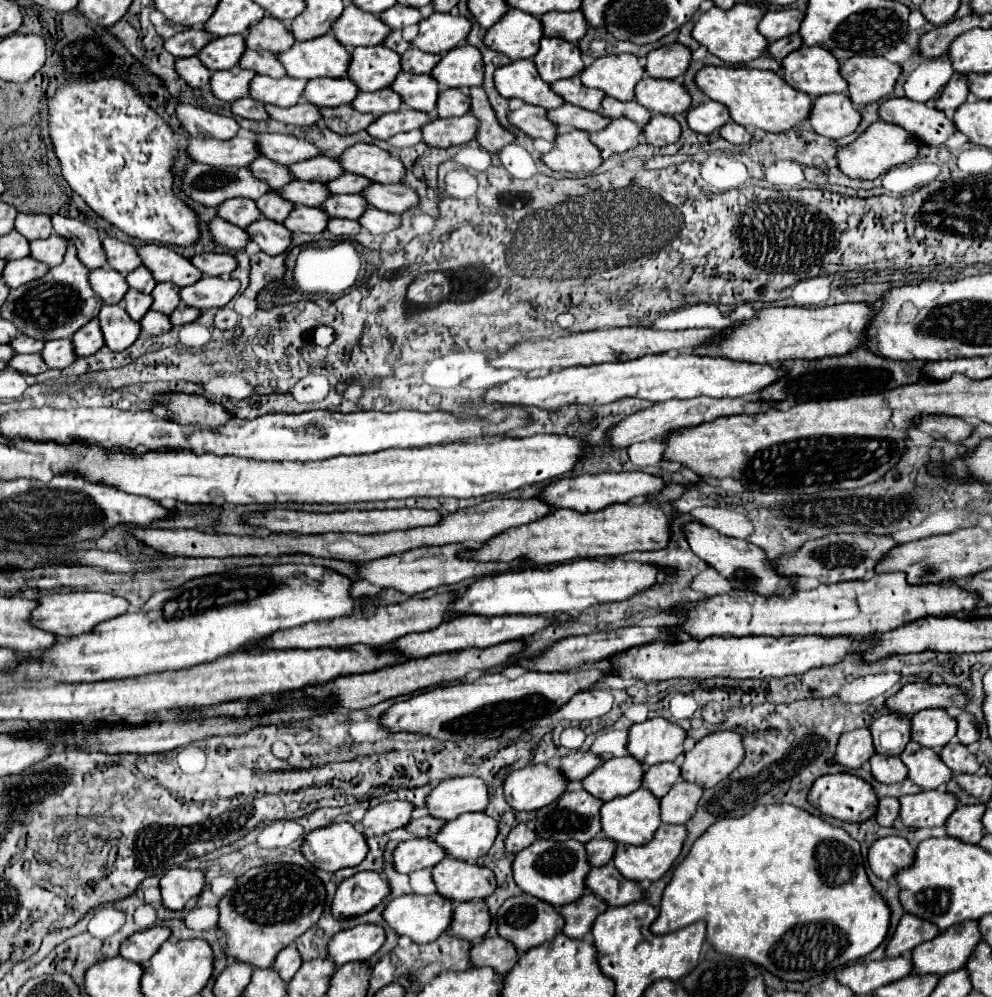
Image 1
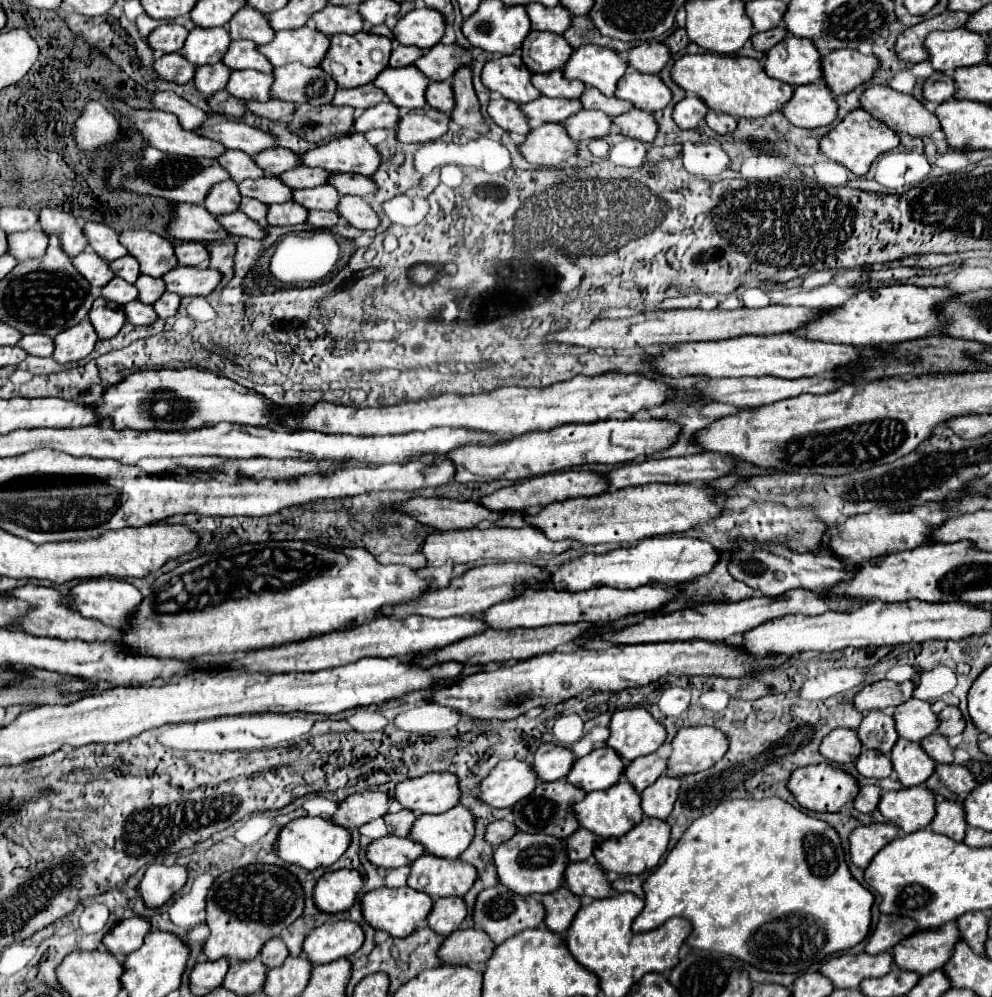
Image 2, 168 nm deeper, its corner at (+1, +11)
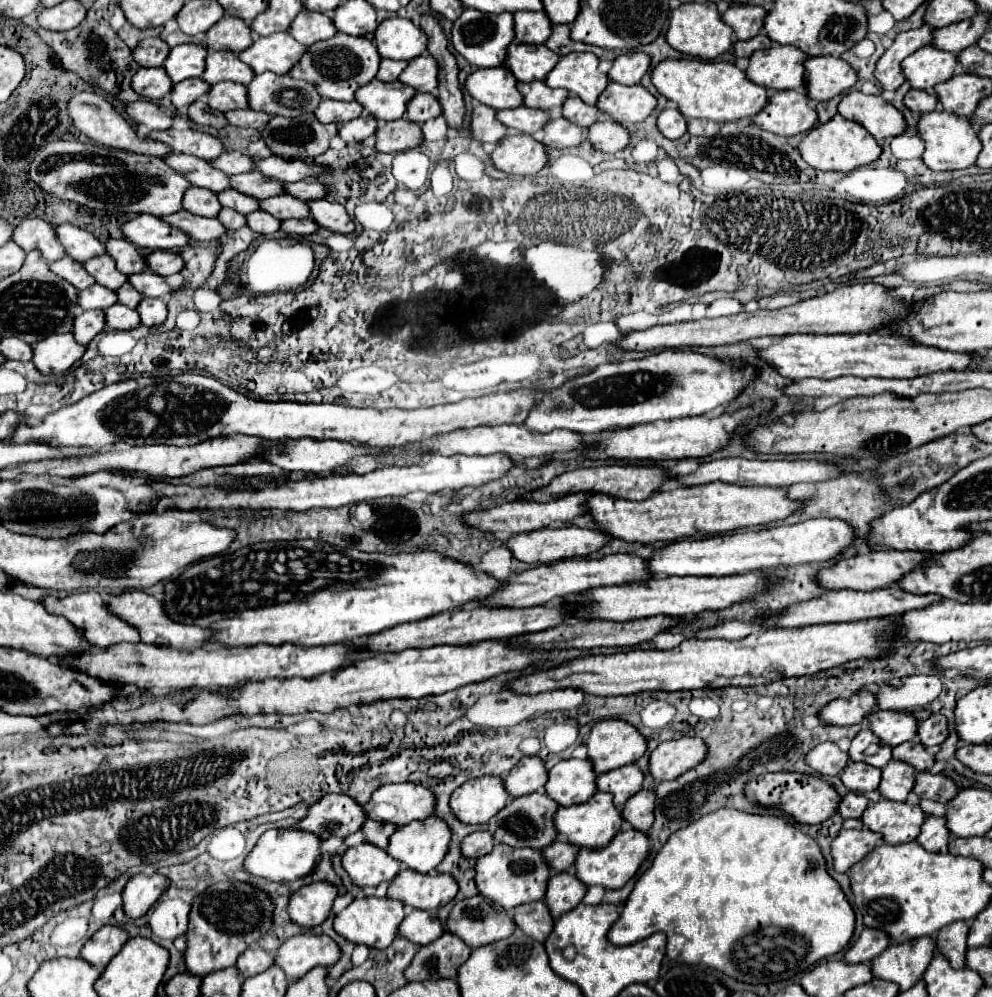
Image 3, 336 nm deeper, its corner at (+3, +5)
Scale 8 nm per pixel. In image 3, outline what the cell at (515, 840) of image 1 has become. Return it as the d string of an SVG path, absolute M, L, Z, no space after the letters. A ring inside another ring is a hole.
M477 831L477 833L467 835L467 839L463 839L461 851L469 859L479 859L487 855L493 849L493 845L495 845L495 839L489 831Z

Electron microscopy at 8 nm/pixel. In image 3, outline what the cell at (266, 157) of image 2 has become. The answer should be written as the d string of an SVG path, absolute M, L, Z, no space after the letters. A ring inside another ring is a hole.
M225 151L221 157L211 161L213 167L219 167L227 175L239 175L239 173L249 173L255 169L255 159L249 155L243 155L239 151Z

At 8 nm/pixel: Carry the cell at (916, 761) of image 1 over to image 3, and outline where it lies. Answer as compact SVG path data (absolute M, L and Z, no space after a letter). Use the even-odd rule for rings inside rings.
M893 759L883 769L879 791L883 797L891 801L905 801L907 795L913 791L917 771L909 767L909 763L895 763Z

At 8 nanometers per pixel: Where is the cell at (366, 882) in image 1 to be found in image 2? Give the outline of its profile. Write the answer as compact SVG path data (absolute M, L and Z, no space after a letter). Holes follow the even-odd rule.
M355 869L327 871L313 889L313 903L323 913L339 913L349 909L363 887L363 877Z

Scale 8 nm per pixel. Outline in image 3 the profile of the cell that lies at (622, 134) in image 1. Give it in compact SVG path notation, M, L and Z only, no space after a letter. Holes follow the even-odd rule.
M559 117L553 119L551 123L545 125L543 129L543 145L547 149L567 149L567 147L577 147L581 145L583 139L583 131L581 127L575 127L575 123L567 123L567 119Z

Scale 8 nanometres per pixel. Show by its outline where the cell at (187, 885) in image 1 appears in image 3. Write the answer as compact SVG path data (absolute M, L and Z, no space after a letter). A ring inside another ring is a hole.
M155 873L155 875L133 875L125 889L123 889L123 909L125 915L131 919L143 917L151 905L167 891L169 879Z

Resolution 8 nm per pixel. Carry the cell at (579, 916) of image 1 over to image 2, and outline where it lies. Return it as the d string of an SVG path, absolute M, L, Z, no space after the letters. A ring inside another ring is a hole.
M565 887L543 895L541 903L545 907L543 925L559 935L565 933L569 927L569 917L573 917L573 913L577 913L581 907L581 901L577 901L577 897L573 897L573 893L569 893Z

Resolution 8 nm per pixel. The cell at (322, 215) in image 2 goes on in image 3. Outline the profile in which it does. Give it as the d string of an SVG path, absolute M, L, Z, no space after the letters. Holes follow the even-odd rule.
M287 219L281 225L281 231L289 233L289 235L297 235L297 237L305 237L309 233L319 231L319 225L313 219Z

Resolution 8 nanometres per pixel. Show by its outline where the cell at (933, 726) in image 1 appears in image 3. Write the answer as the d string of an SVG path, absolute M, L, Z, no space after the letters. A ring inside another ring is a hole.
M875 711L869 715L871 731L887 745L897 747L899 743L911 741L919 727L919 721L907 711Z

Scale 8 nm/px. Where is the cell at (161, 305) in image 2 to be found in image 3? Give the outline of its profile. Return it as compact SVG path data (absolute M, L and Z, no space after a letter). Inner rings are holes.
M143 299L137 307L141 315L141 323L147 327L157 327L167 319L167 303L165 299Z

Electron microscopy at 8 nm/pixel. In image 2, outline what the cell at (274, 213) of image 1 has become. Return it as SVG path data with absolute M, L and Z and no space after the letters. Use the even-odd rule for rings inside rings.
M243 197L239 203L239 211L245 213L255 223L265 223L265 209L267 205L261 205L261 201L253 201L249 197Z

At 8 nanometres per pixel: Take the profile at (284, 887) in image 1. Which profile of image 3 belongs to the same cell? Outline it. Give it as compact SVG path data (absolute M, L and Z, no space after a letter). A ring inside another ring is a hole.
M221 881L207 887L195 901L189 915L185 967L191 975L209 975L237 963L237 957L273 929L275 903L271 895L251 883Z

